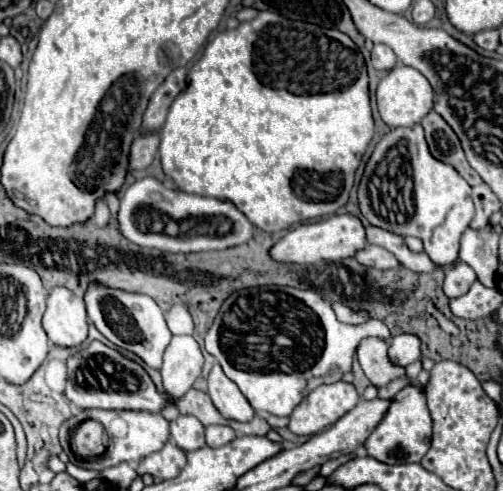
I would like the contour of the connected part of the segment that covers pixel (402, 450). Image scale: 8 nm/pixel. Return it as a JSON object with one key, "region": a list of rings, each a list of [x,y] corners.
{"region":[[[409,385],[393,397],[387,415],[365,441],[365,449],[369,457],[381,463],[401,465],[401,463],[419,463],[423,455],[429,451],[429,447],[431,447],[431,417],[425,403],[425,395],[419,387]]]}

